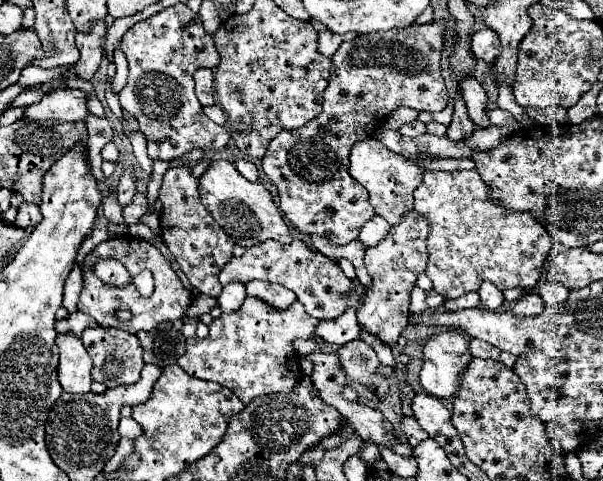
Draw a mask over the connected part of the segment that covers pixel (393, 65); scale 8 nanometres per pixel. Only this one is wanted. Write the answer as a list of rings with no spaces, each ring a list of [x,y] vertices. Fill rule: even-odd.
[[[426,23],[410,25],[406,29],[378,31],[370,35],[360,35],[352,41],[340,45],[332,55],[334,67],[324,91],[324,109],[322,113],[308,121],[304,127],[294,131],[282,131],[274,141],[270,141],[268,151],[262,159],[262,171],[276,185],[280,209],[286,219],[302,235],[324,235],[332,245],[346,245],[354,241],[362,225],[374,217],[374,209],[368,203],[368,193],[352,179],[348,173],[348,155],[350,147],[356,141],[372,137],[372,131],[380,127],[390,111],[399,107],[410,107],[418,112],[442,111],[448,105],[448,91],[440,75],[440,55],[444,43],[444,23]]]

